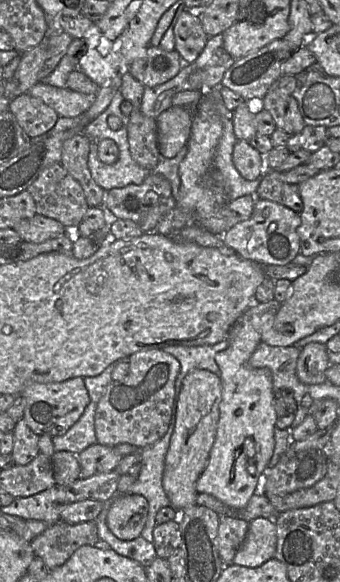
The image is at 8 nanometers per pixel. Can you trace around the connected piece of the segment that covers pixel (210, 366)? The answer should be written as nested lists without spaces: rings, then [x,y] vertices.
[[[222,340],[213,345],[201,346],[166,346],[164,352],[172,355],[180,363],[180,370],[175,380],[176,384],[176,403],[184,377],[192,370],[204,369],[216,374],[220,378],[220,371],[214,360],[215,355],[228,347],[228,340]]]

